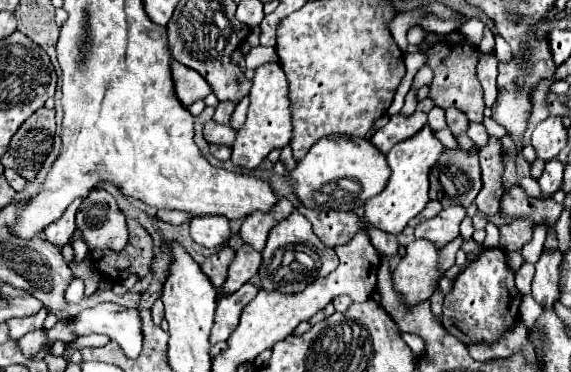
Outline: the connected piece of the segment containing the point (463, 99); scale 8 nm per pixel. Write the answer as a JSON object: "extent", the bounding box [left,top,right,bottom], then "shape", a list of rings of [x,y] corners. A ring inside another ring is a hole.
{"extent":[420,36,484,123],"shape":[[[464,36],[451,40],[454,41],[426,41],[424,45],[420,45],[422,53],[428,55],[428,67],[432,67],[432,71],[434,71],[430,97],[434,99],[434,103],[438,107],[442,107],[442,109],[456,107],[462,113],[466,113],[466,117],[470,121],[482,123],[484,97],[482,97],[480,81],[476,79],[476,61],[478,61],[478,55],[480,55],[478,47],[470,45]]]}

